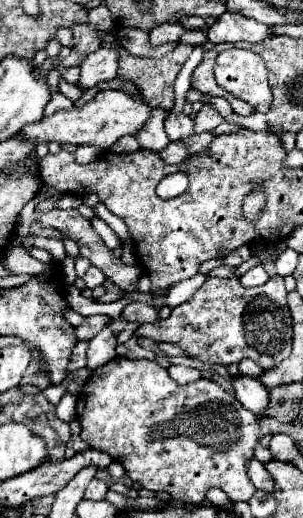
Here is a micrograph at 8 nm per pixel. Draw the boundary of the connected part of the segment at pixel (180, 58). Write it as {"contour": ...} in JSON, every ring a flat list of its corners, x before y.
{"contour":[[101,31,101,33,99,33,99,43,101,43,101,45,113,47,113,49,119,51,119,71,117,71,117,77,135,83,137,89,139,89,141,95,143,95,143,101,145,101,149,107,161,107,161,109,165,109,165,111,173,109,173,105,175,105,173,83,175,83,175,79,177,79,177,75,179,75,179,71,181,71,185,59,191,55,193,45,183,45,183,43,179,43,171,53,167,53,167,55,161,57,161,59,143,59,143,57,131,55,131,53,129,53,127,49,123,49,123,47,119,47,113,37,115,37,115,35,113,35,113,33,107,33,107,31]]}

